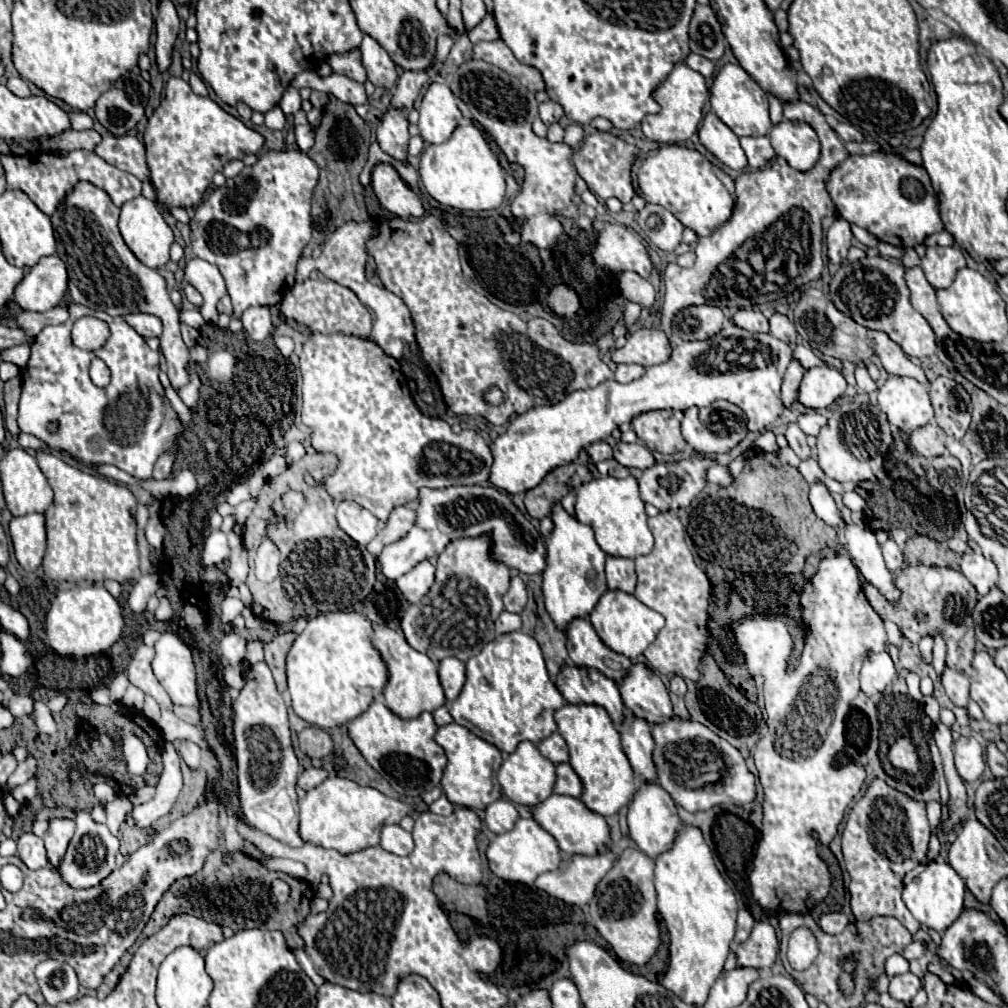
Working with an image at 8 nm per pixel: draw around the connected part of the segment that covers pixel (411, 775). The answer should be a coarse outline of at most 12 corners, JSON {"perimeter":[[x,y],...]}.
{"perimeter":[[372,701],[348,723],[368,765],[404,797],[440,785],[430,713]]}

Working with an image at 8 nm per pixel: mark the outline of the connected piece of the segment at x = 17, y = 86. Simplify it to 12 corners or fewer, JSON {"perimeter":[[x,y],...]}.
{"perimeter":[[20,77],[8,79],[8,89],[18,97],[30,97],[28,83]]}

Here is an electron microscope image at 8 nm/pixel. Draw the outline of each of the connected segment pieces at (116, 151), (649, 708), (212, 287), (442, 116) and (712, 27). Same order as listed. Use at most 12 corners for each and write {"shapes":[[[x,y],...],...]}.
{"shapes":[[[104,135],[96,145],[106,163],[150,181],[144,143],[134,135]],[[634,663],[618,687],[626,709],[658,725],[674,717],[668,689]],[[194,257],[184,279],[200,291],[200,313],[216,325],[216,305],[226,293],[218,267]],[[432,83],[420,105],[420,135],[444,143],[464,121],[456,97]],[[696,5],[690,49],[710,61],[726,39],[710,5]]]}

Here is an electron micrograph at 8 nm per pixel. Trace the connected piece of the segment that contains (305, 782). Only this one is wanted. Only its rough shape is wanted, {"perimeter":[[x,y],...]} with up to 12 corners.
{"perimeter":[[306,769],[298,777],[304,791],[320,785],[328,773],[324,769]]}

